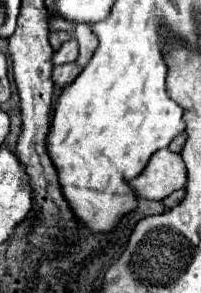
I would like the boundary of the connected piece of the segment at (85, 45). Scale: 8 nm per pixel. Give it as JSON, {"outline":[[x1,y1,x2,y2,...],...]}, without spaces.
{"outline":[[78,23,76,29,74,29,74,35,76,35,76,41,80,45,78,65,86,67,86,63,90,61,94,49,98,47,98,37,92,33,92,25,86,25,86,23]]}

